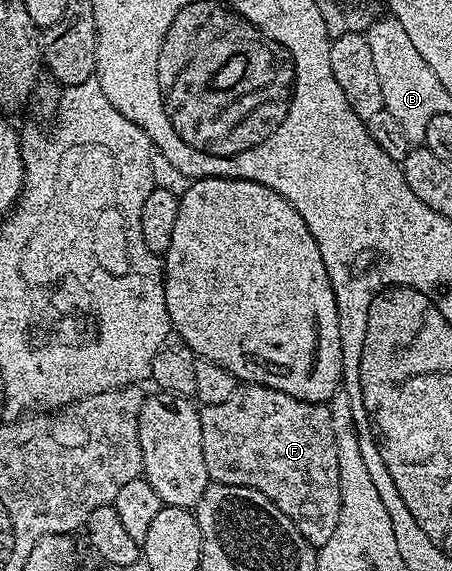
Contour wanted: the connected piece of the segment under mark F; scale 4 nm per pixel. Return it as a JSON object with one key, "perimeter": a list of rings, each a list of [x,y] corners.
{"perimeter":[[[243,382],[225,402],[217,402],[217,406],[202,405],[199,417],[205,466],[214,483],[249,486],[265,494],[265,498],[291,519],[293,526],[297,526],[312,546],[321,546],[333,538],[341,514],[341,486],[337,446],[331,429],[331,409],[327,404],[310,404],[264,384]]]}

